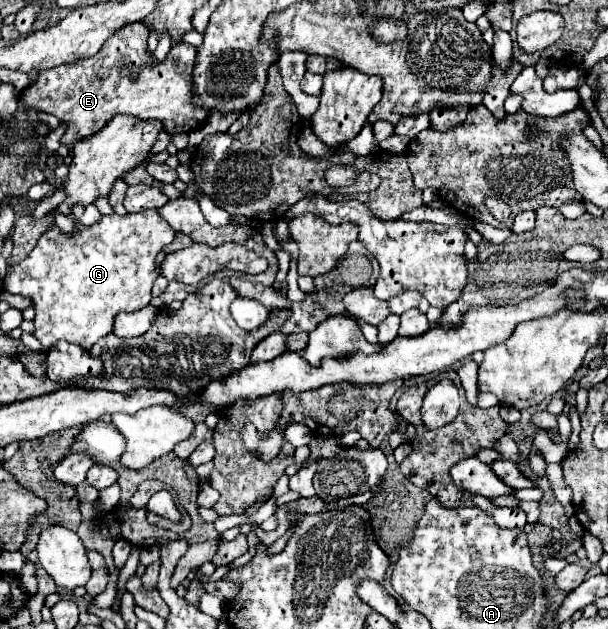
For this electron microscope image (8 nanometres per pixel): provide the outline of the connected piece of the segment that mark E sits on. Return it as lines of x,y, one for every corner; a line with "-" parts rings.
134,22
110,36
96,56
42,70
38,82
20,94
20,106
26,112
46,112
60,118
66,124
62,144
94,136
116,114
128,114
138,120
160,120
168,134
192,132
208,118
208,110
196,108
190,102
194,60
196,48
178,42
170,48
164,62
158,62
148,50
148,26

